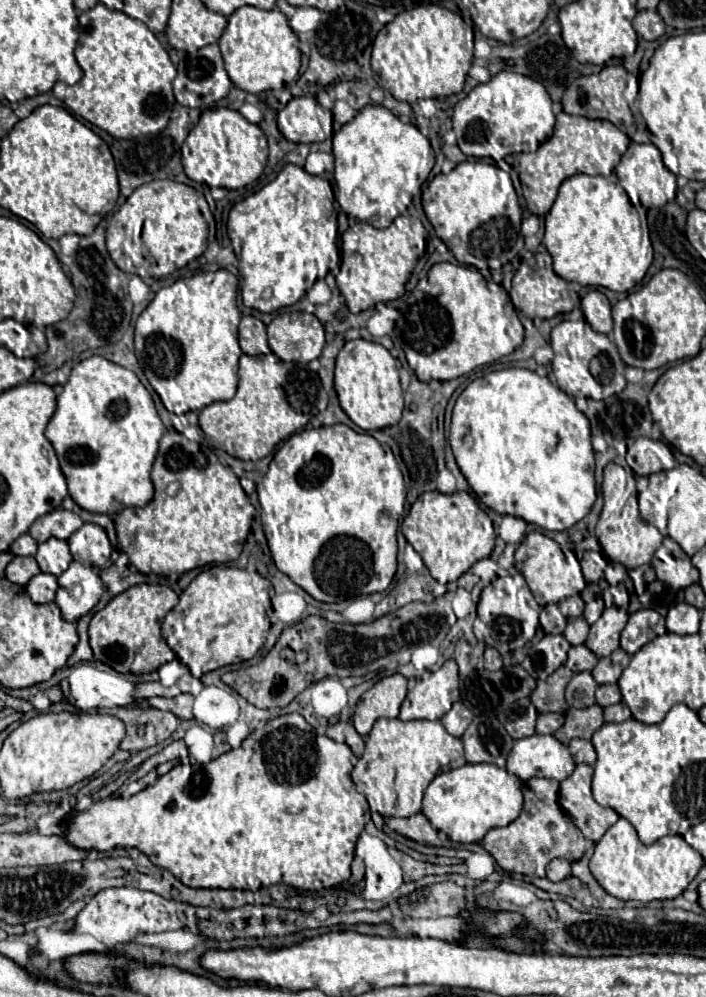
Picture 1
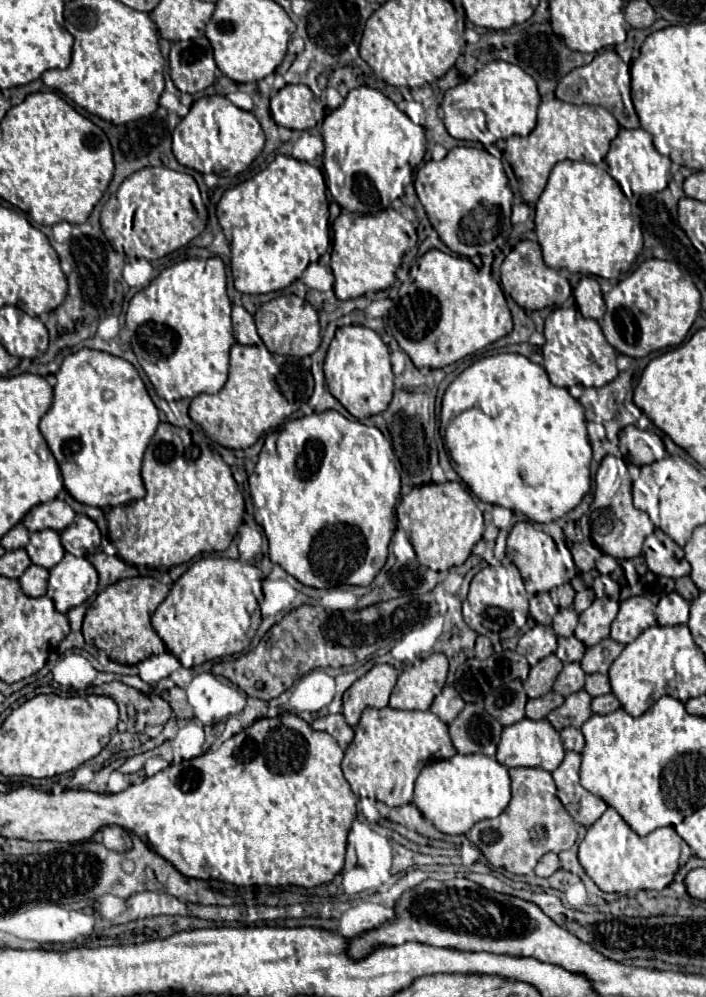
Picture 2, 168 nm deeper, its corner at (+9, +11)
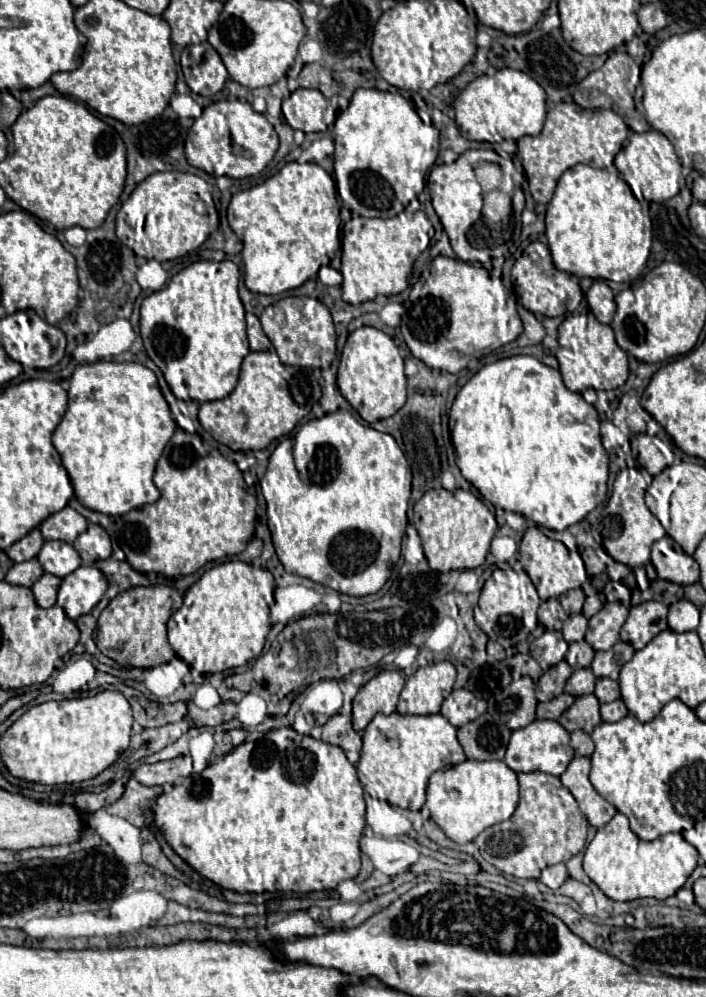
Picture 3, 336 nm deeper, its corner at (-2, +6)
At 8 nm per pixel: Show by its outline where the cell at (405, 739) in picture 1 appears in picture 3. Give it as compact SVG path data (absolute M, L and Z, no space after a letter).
M376 715L362 735L364 747L358 763L358 779L370 797L384 799L390 805L418 811L426 801L428 777L448 765L466 759L458 739L456 727L442 715Z

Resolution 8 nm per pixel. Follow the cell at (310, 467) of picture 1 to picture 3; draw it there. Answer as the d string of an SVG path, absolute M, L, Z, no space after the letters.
M338 409L336 413L328 413L322 419L312 419L300 427L300 431L292 439L292 457L294 457L294 461L270 461L266 475L260 481L262 495L264 495L266 505L268 505L268 527L270 527L274 547L276 547L276 555L278 555L280 563L284 565L284 569L288 573L308 577L316 583L332 587L338 593L344 593L344 595L364 597L364 595L380 591L384 587L384 583L388 581L394 563L400 559L400 543L402 543L402 537L404 537L408 525L407 511L412 488L412 473L408 469L406 455L398 447L396 439L388 433L380 433L380 431L372 429L368 423L360 423L350 411Z

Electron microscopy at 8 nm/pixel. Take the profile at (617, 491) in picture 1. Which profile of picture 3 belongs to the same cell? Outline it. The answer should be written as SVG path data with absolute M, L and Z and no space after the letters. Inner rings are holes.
M639 467L619 471L608 499L608 505L604 509L604 519L600 523L604 549L608 551L608 555L614 561L624 563L628 567L646 565L650 561L652 543L666 535L660 521L646 509L644 498L647 487L648 483ZM632 517L634 517L634 521L630 521Z

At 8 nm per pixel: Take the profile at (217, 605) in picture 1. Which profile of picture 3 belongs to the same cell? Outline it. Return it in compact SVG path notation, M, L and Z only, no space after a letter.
M226 561L208 569L183 598L183 605L168 621L168 641L176 655L198 673L218 673L224 669L242 667L256 659L271 630L270 607L274 604L274 577L270 571L254 567L244 561Z

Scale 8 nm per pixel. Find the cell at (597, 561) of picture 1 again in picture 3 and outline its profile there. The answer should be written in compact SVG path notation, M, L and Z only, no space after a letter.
M592 548L585 549L583 553L581 553L581 557L589 576L597 576L604 572L608 563L612 560L602 548L599 550Z

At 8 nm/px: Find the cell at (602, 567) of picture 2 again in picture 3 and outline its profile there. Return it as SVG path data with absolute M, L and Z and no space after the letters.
M614 562L612 565L607 567L607 575L613 581L622 581L624 585L628 585L630 589L634 589L636 587L636 579L634 579L634 573L632 573L632 569L630 567Z

